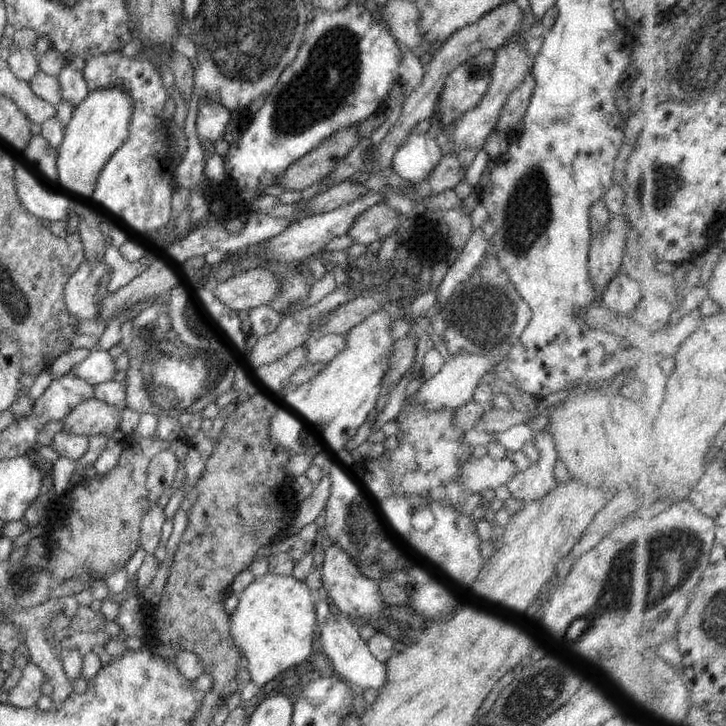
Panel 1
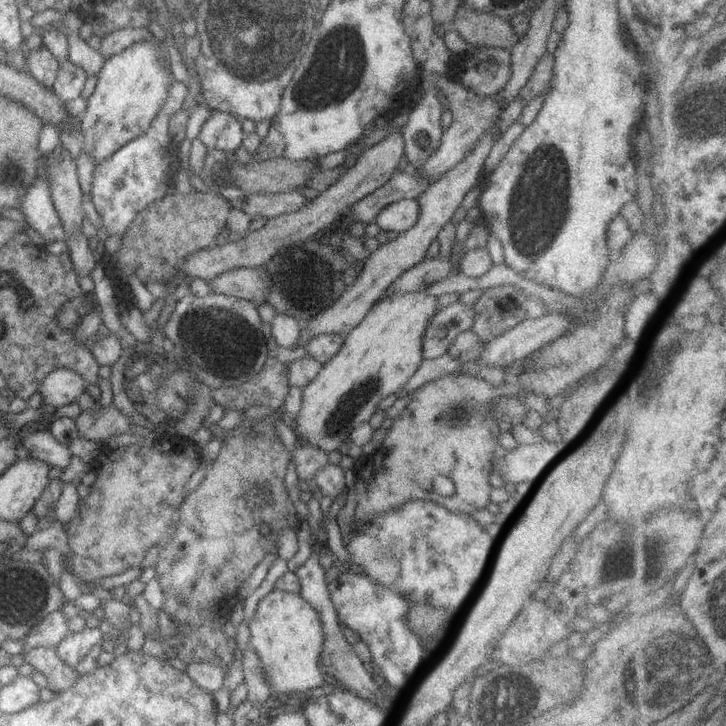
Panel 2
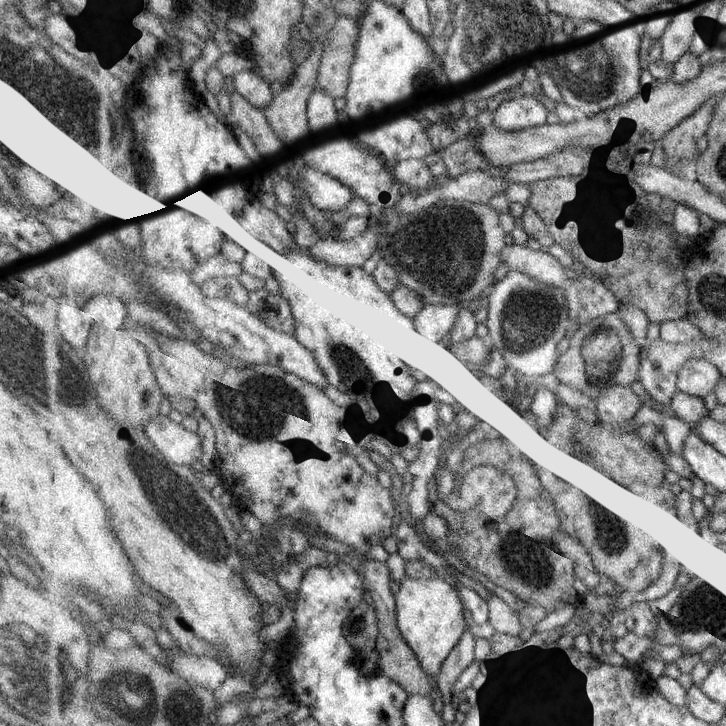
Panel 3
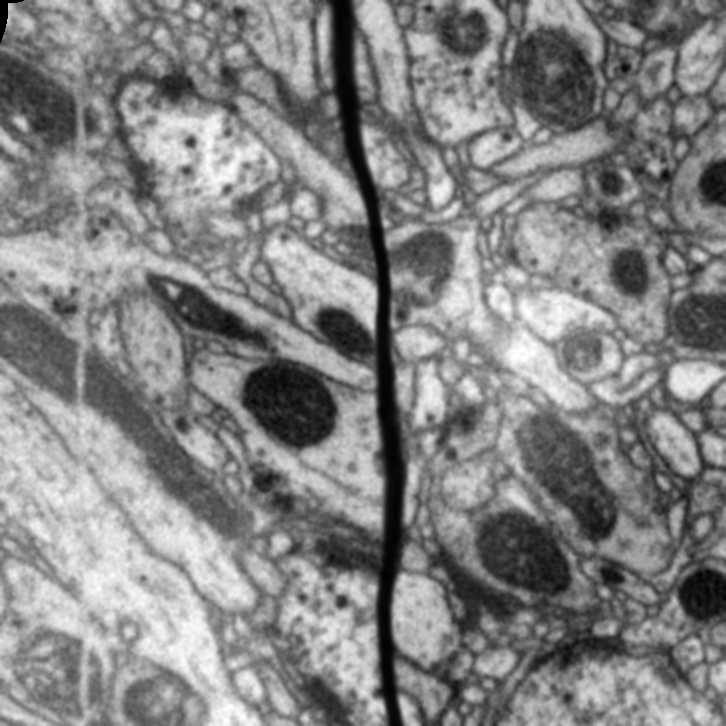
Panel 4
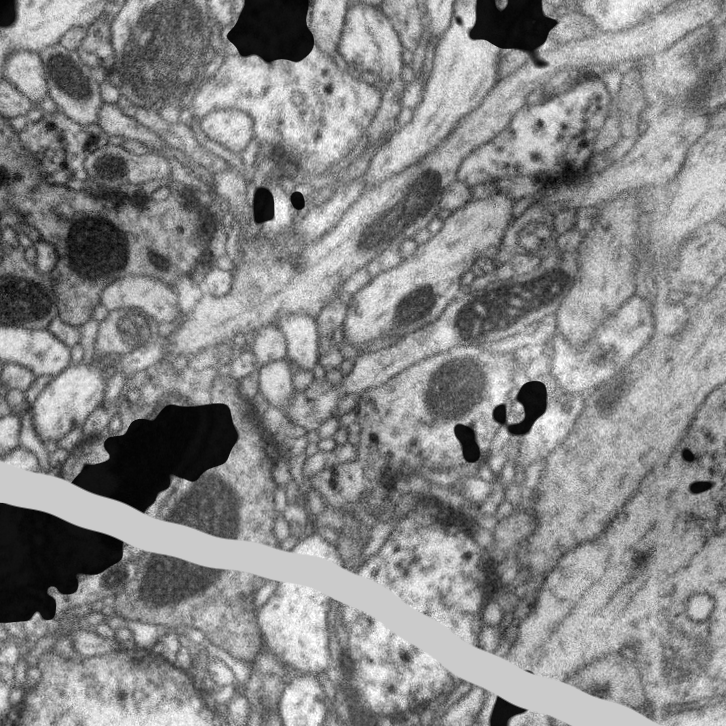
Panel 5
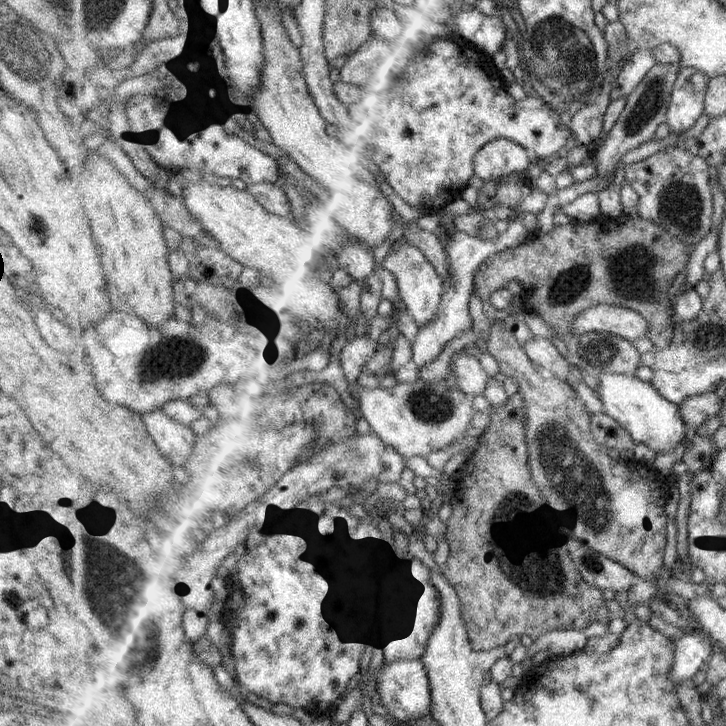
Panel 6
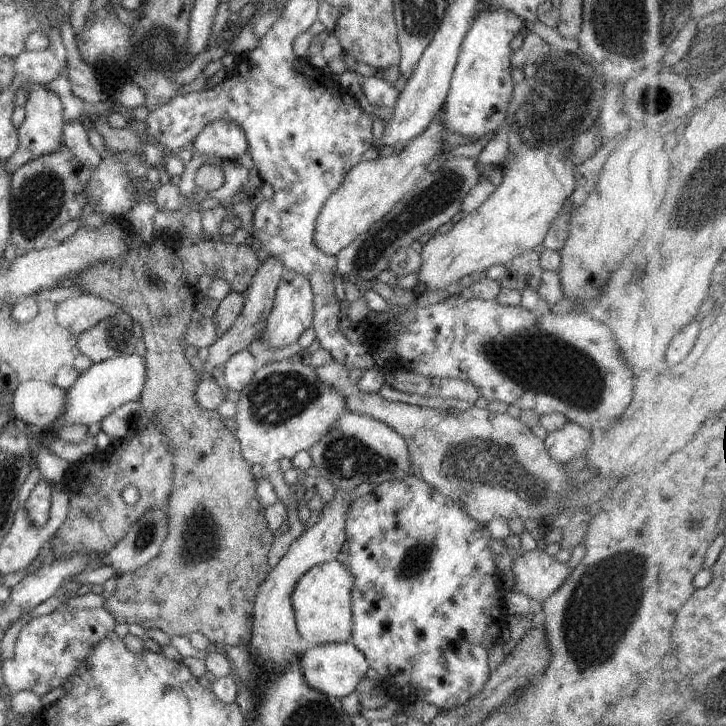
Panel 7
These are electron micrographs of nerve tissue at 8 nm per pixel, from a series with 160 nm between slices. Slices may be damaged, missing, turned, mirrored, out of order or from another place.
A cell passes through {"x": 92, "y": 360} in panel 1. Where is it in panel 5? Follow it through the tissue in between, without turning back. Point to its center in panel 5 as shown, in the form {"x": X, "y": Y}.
{"x": 37, "y": 350}

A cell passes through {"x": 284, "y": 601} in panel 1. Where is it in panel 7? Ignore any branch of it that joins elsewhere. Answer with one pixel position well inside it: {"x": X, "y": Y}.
{"x": 321, "y": 601}

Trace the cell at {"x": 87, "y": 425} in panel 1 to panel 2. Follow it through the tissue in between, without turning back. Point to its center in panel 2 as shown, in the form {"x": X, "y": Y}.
{"x": 93, "y": 426}

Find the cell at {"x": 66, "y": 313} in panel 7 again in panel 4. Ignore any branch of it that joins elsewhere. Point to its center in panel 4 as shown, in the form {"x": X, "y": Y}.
{"x": 552, "y": 313}

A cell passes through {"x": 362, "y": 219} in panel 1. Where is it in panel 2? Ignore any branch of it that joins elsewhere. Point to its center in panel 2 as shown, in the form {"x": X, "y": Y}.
{"x": 397, "y": 219}

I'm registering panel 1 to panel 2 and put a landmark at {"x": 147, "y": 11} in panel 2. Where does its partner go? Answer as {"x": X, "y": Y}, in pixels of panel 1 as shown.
{"x": 137, "y": 19}

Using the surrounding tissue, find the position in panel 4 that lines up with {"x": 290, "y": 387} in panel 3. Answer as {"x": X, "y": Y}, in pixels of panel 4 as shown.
{"x": 304, "y": 380}

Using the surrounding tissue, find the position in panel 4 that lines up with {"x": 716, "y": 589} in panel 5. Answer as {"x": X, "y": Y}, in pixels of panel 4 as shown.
{"x": 23, "y": 602}

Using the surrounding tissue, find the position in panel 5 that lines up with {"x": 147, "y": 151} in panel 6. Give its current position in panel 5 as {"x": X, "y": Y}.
{"x": 587, "y": 146}

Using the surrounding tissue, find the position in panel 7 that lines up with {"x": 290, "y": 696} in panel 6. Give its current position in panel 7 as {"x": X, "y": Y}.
{"x": 431, "y": 688}

